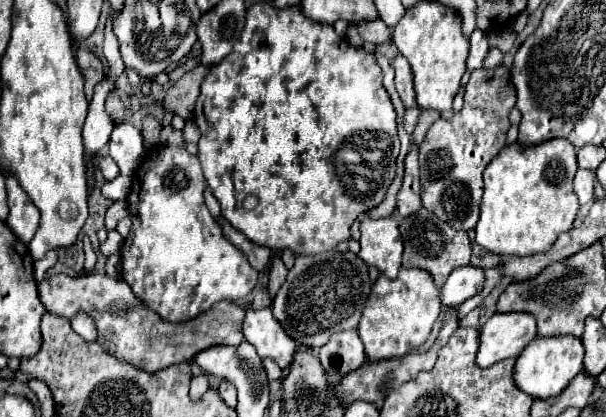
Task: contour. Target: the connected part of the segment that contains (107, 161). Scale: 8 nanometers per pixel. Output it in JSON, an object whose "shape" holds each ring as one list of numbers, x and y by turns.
{"shape":[[98,157,94,159,94,165,98,167,98,169,102,169,102,173,104,173,104,177,110,181,110,179,116,179,118,175,120,175,120,169,118,169,118,165,116,165,116,161,112,159,112,157,104,157,104,159,100,159,98,161]]}

